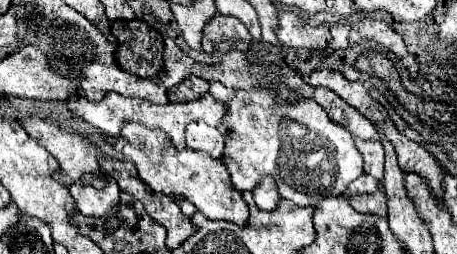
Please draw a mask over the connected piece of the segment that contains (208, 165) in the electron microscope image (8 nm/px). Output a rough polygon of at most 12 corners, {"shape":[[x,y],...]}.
{"shape":[[162,129],[100,133],[156,193],[208,219],[248,221],[222,161],[178,151]]}

